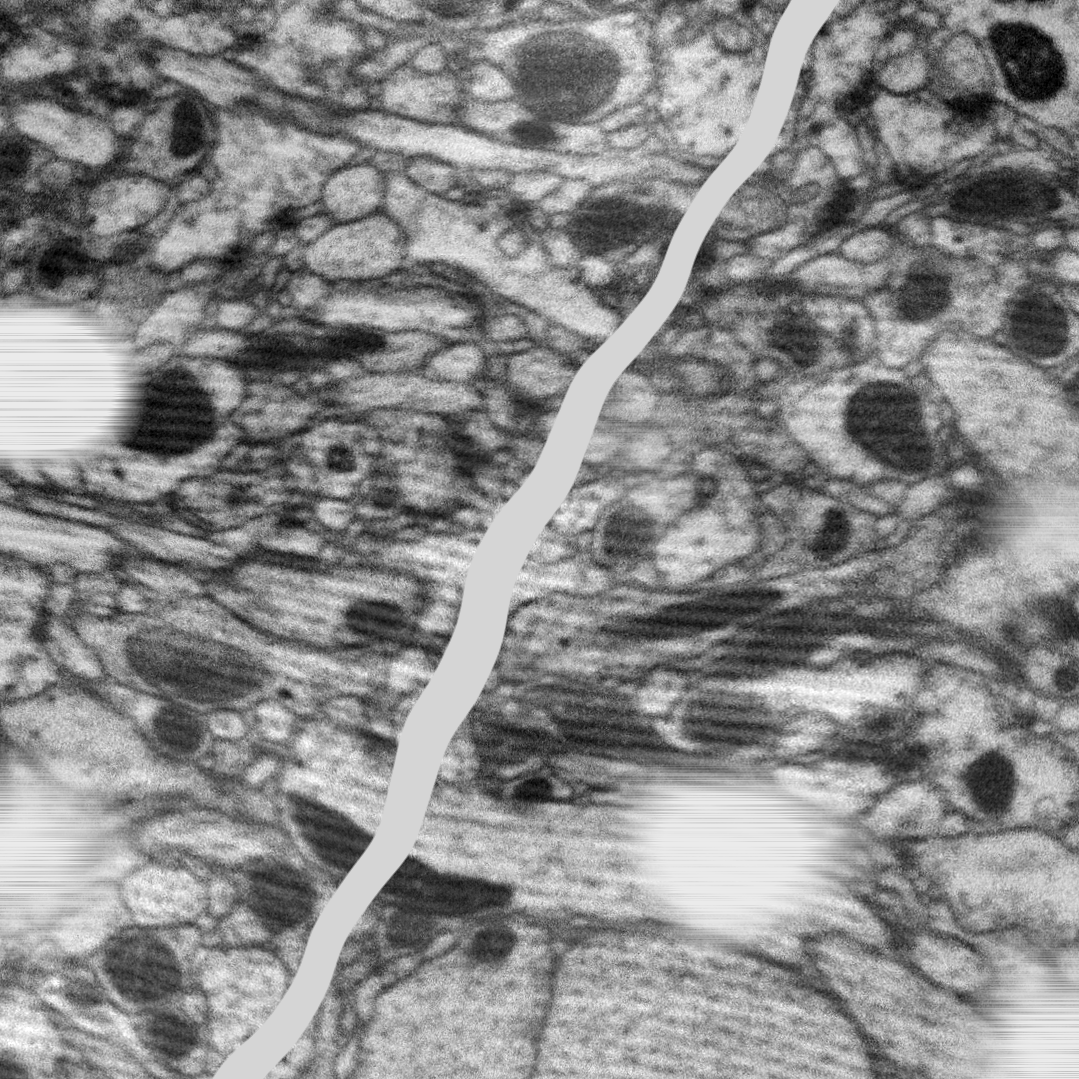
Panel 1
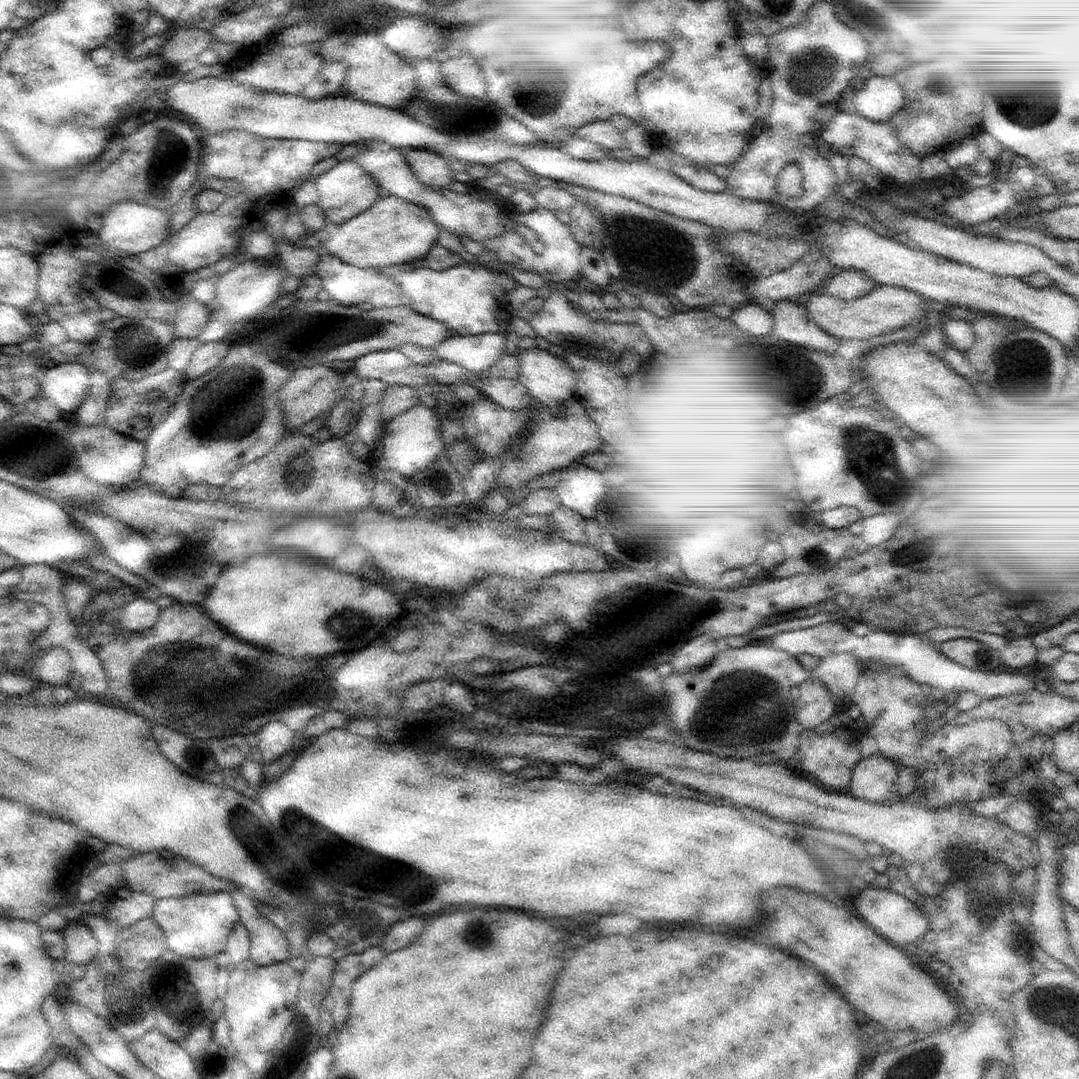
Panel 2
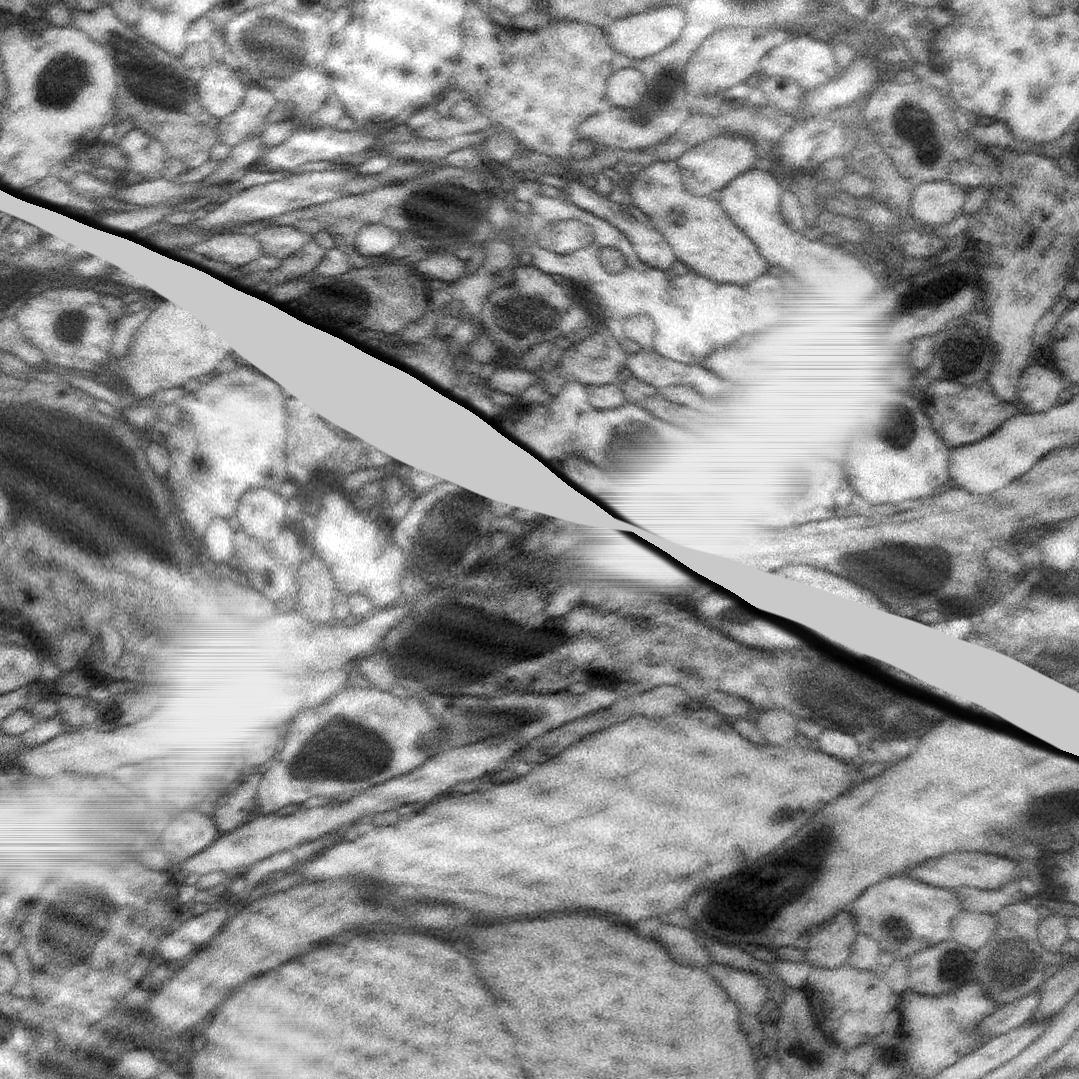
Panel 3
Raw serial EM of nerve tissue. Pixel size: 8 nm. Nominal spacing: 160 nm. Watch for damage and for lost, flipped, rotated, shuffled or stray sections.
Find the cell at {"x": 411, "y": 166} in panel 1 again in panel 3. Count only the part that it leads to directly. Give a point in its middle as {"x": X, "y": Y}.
{"x": 700, "y": 236}

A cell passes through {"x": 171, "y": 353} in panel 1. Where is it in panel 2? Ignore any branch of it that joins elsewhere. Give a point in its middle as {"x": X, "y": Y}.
{"x": 211, "y": 355}

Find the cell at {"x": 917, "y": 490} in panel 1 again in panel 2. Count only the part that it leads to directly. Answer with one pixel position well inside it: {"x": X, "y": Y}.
{"x": 878, "y": 529}

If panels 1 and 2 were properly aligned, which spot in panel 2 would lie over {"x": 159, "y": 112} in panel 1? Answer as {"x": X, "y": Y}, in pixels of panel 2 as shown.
{"x": 128, "y": 135}

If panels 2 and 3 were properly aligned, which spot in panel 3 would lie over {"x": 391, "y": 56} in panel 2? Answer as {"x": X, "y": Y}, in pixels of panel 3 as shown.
{"x": 687, "y": 52}

